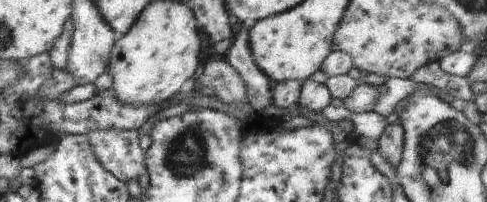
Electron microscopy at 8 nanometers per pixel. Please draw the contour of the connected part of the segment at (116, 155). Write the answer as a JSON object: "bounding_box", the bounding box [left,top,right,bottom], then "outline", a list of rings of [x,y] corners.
{"bounding_box":[88,130,147,183],"outline":[[[95,130],[88,134],[97,160],[114,177],[128,183],[147,171],[145,150],[140,148],[139,130]]]}

